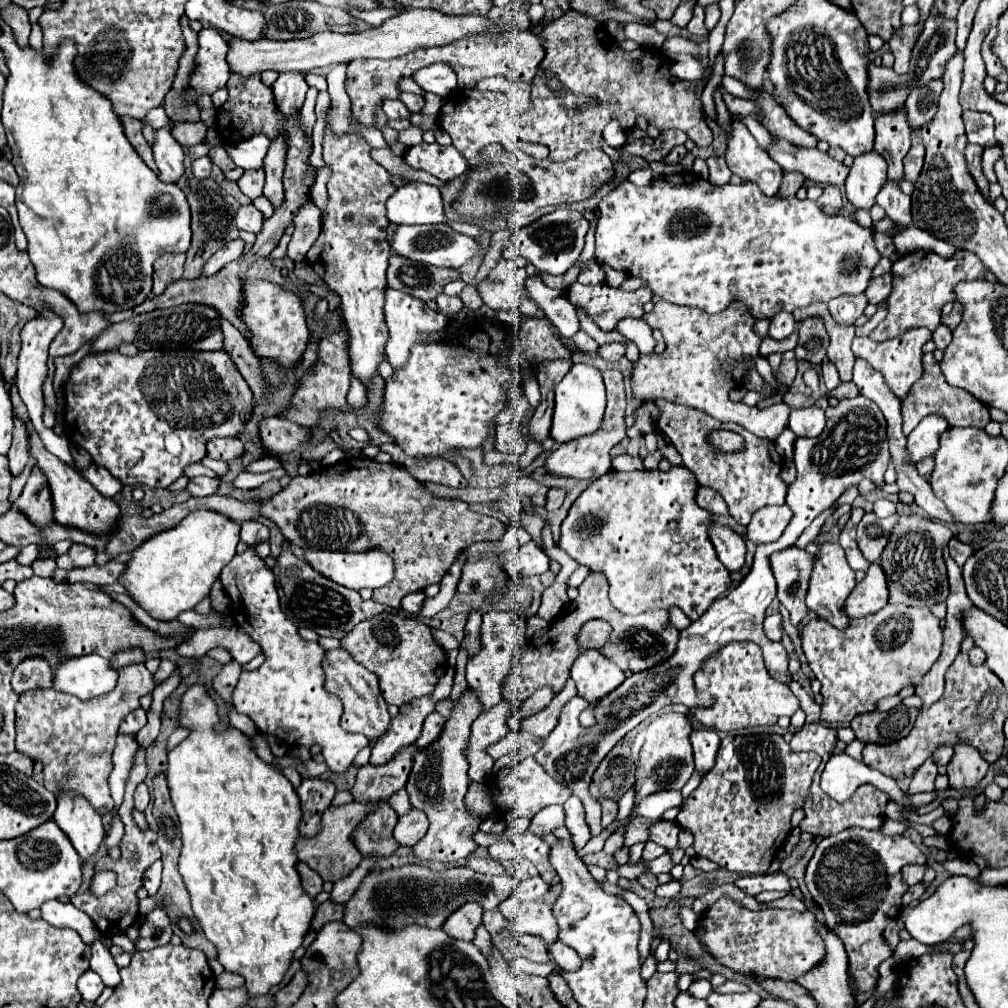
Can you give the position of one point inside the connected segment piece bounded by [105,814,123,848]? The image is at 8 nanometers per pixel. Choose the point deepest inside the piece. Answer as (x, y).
(116, 833)

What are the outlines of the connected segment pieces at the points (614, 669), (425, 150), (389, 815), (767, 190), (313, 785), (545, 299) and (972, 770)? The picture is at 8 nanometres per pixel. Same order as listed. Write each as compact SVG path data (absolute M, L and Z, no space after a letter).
M585 650L571 668L571 678L577 684L577 694L591 706L605 698L611 690L623 684L623 670L605 658L599 650Z
M421 142L407 148L403 160L409 168L425 170L441 180L459 178L469 170L467 160L453 146L441 146L437 142Z
M379 802L377 808L379 810L371 812L369 818L359 824L353 840L363 856L373 856L381 860L389 858L399 848L399 844L393 838L397 814L387 802Z
M733 120L733 132L727 136L725 160L735 176L755 182L765 196L777 196L783 170L757 144L741 120Z
M307 778L301 782L297 794L303 810L301 834L307 834L307 838L311 838L311 834L319 834L319 822L321 822L323 810L327 810L327 806L335 796L335 786L325 780Z
M527 266L527 290L531 292L531 298L543 308L551 324L565 336L571 338L579 330L579 316L577 310L571 308L571 302L567 296L559 290L547 288L541 278L537 276L539 270L535 266Z
M967 744L955 746L955 756L947 766L947 776L951 788L975 788L987 774L989 764L981 758L981 754Z

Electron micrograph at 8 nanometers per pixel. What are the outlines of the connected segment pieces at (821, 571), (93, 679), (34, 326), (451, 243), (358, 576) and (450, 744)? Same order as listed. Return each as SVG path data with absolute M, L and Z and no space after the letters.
M825 542L817 552L815 552L815 564L811 570L809 578L809 590L807 590L807 608L813 610L819 618L827 620L829 624L837 628L845 628L849 624L849 618L845 616L843 602L847 600L849 592L855 588L855 572L845 560L845 552L837 542Z
M99 654L79 656L63 660L53 670L53 688L81 700L99 698L109 694L117 686L117 670L111 670L111 662Z
M45 306L43 310L37 312L37 316L33 320L29 320L23 330L21 330L21 352L19 352L19 372L17 372L17 388L19 388L19 394L23 398L23 402L27 404L27 412L29 412L29 418L33 422L33 428L37 432L43 432L45 426L43 426L43 420L41 420L41 414L43 414L43 394L41 394L41 386L49 374L49 368L47 368L47 358L49 358L49 344L53 342L53 338L59 334L59 330L63 328L63 320L59 314L55 314L49 306Z
M425 224L425 226L397 226L391 240L391 248L395 254L409 260L417 260L431 266L461 268L469 258L475 256L475 252L479 250L479 244L471 236L455 232L447 224Z
M305 550L303 552L305 562L317 570L319 574L325 574L325 578L331 578L333 582L339 582L339 586L361 590L361 588L381 588L387 582L393 580L395 566L393 560L383 550L369 550L369 552L329 552L329 550Z
M465 690L461 702L455 706L453 716L445 722L441 738L431 746L423 748L413 758L413 768L405 788L409 792L411 804L415 808L421 808L431 824L423 842L419 842L413 848L421 860L457 862L457 860L465 860L477 848L477 844L473 842L473 834L479 830L481 820L471 816L463 804L469 786L469 776L467 776L469 762L463 754L471 734L471 724L479 714L481 714L481 702L471 690Z

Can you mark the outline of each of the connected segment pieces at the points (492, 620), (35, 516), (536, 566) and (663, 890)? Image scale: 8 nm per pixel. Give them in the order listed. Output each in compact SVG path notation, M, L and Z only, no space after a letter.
M492 610L483 614L483 626L481 626L481 652L469 660L467 664L467 682L471 690L479 690L479 698L483 698L483 712L489 712L493 706L501 702L501 686L505 678L509 676L513 668L513 654L515 650L521 650L528 640L524 630L520 630L513 624L511 618L515 612L511 610Z
M33 466L31 476L29 476L21 496L15 502L15 508L19 512L23 512L41 530L55 522L53 520L51 488L47 486L47 478L43 478L43 472L37 466Z
M529 542L519 548L515 558L503 554L503 570L507 570L511 578L541 576L549 570L549 558L533 542Z
M671 878L669 882L659 884L657 890L655 890L655 894L657 894L657 896L663 896L663 898L675 898L675 896L679 894L679 890L681 890L681 884Z

